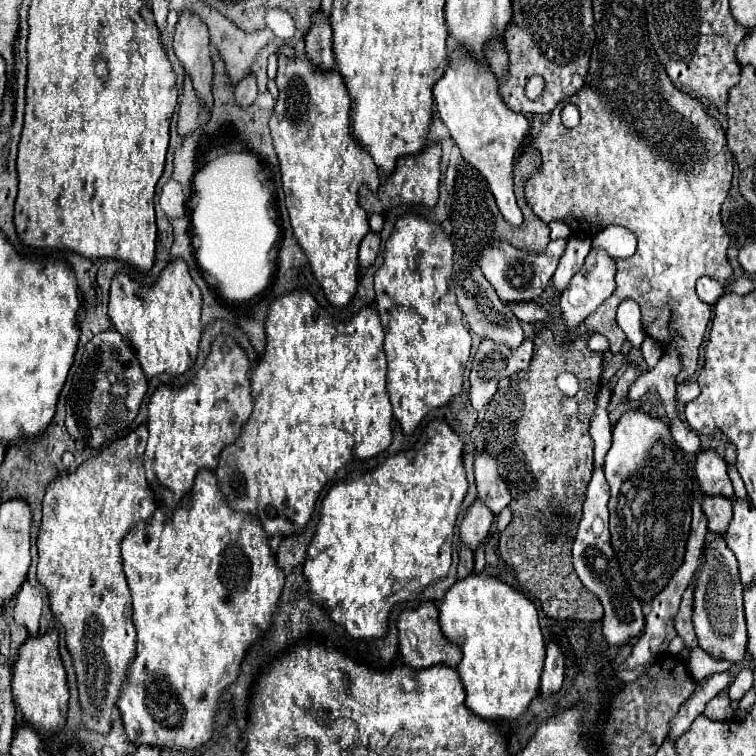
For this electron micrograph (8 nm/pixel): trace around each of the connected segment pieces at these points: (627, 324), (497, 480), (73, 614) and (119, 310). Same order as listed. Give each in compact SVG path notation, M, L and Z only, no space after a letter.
M622 301L618 305L618 325L628 337L628 343L632 347L640 347L644 341L644 331L640 325L640 309L634 301Z
M480 453L474 461L474 475L476 475L476 489L478 499L488 505L488 509L498 515L510 503L510 491L502 477L498 475L498 465L486 453Z
M146 425L130 431L126 437L122 437L120 441L110 443L100 455L88 459L86 463L82 463L74 473L66 473L60 475L48 489L44 495L44 509L42 509L42 525L38 531L38 583L46 587L48 591L48 601L50 601L50 611L56 623L60 623L66 631L66 649L72 657L74 669L76 669L76 681L78 681L78 693L80 693L80 707L82 707L82 727L92 731L92 733L100 733L100 735L108 735L112 729L112 717L116 711L116 705L120 701L120 689L124 687L128 669L136 657L136 631L132 625L132 601L130 601L130 593L128 593L128 585L126 585L126 577L122 573L122 557L120 557L120 543L122 539L130 533L130 527L134 529L140 523L148 523L156 511L154 497L152 491L148 489L146 477L144 477L144 467L142 467L142 455L144 455L144 447L146 447L146 439L148 439L148 429Z
M182 259L170 261L168 267L160 273L158 283L150 289L132 281L128 275L118 275L114 279L116 281L112 281L110 289L108 317L114 329L136 351L146 379L158 377L162 373L170 377L180 377L190 371L196 361L202 335L202 297L198 285L188 273L186 263Z

